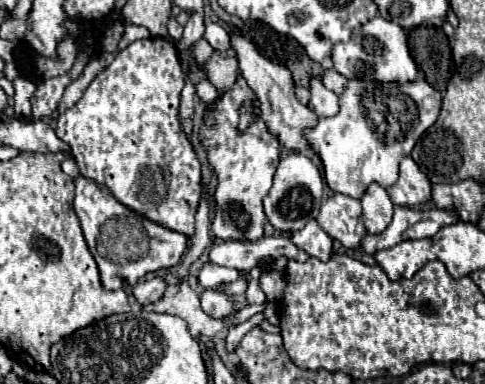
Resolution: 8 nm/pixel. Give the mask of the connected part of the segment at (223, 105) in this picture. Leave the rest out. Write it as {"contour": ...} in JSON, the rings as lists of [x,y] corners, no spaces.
{"contour":[[[238,75],[234,87],[216,101],[214,109],[206,111],[200,131],[198,131],[198,139],[206,147],[208,163],[218,179],[216,193],[214,193],[216,211],[214,211],[214,221],[212,221],[212,233],[216,239],[224,239],[224,241],[228,239],[258,241],[264,235],[266,215],[262,207],[262,197],[272,187],[272,177],[280,161],[278,137],[266,129],[260,115],[252,119],[250,127],[244,133],[238,131],[240,107],[244,103],[252,103],[254,107],[260,105],[254,91],[250,91],[248,83],[242,79],[242,75]]]}

